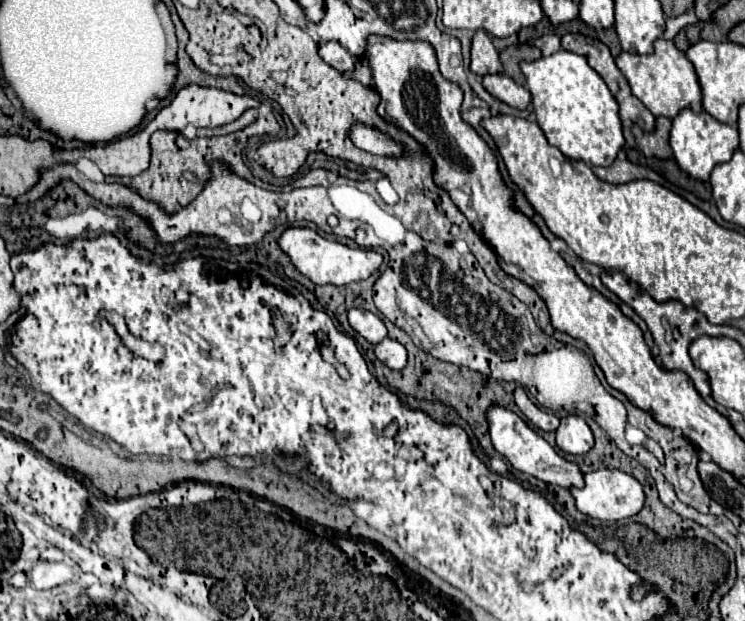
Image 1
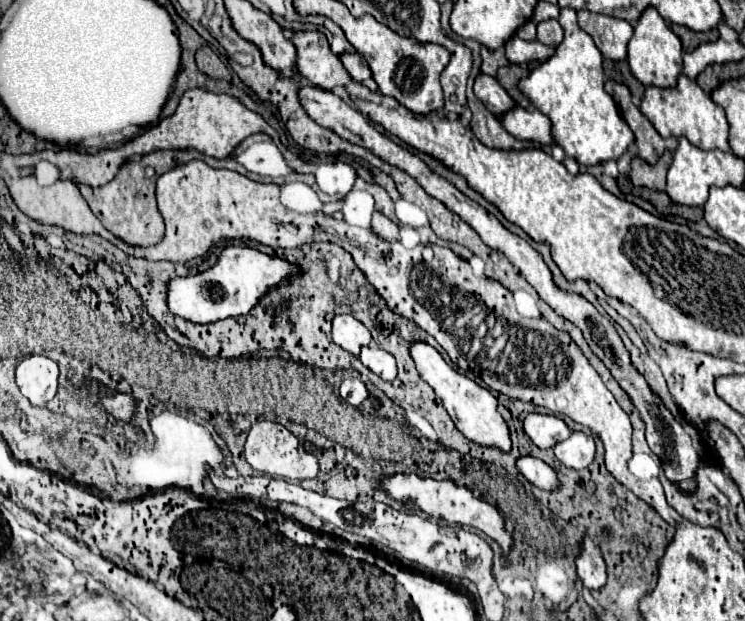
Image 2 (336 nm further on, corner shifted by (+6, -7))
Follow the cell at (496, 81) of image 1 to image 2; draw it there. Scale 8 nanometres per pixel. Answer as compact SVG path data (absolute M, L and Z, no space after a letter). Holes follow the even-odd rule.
M515 105L513 109L505 111L499 117L501 125L515 137L521 141L537 141L543 145L551 145L551 121L547 115L543 115L539 109L523 109L519 105Z

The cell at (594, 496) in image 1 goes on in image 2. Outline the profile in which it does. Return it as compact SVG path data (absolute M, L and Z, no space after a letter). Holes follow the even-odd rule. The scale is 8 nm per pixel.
M521 457L517 461L517 469L525 475L527 481L531 481L535 487L539 489L545 489L545 491L555 491L559 489L559 479L557 479L557 473L547 465L543 463L541 459L535 459L535 457Z

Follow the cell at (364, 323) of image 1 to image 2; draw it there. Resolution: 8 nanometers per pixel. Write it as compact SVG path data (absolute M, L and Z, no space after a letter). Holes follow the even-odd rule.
M335 315L333 319L333 341L345 351L359 355L363 345L371 343L371 333L353 315Z

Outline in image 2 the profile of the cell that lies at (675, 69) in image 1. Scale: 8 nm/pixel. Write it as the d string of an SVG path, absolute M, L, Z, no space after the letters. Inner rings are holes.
M683 73L677 79L677 85L673 89L661 89L661 87L647 87L639 105L641 113L651 121L651 125L657 129L661 137L687 137L693 145L701 149L721 149L729 151L727 143L727 119L725 111L713 103L713 99L695 83L689 81Z

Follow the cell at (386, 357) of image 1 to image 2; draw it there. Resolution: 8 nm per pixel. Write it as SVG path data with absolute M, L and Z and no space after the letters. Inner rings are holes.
M365 347L365 349L361 349L359 359L361 359L361 363L365 367L369 367L375 375L379 375L385 381L391 381L391 379L397 377L395 359L387 351L383 351L379 347Z

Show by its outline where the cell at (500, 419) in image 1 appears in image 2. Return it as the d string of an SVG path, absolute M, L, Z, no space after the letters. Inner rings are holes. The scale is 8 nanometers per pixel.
M415 343L411 347L411 357L417 365L417 371L421 373L421 377L433 387L433 391L437 393L437 397L443 401L443 407L447 409L447 413L451 415L455 427L473 443L481 445L481 447L497 447L503 453L511 453L511 437L509 437L509 427L505 423L505 419L497 413L497 399L495 395L477 385L473 379L461 375L459 371L455 371L449 363L445 363L445 359L427 343Z

